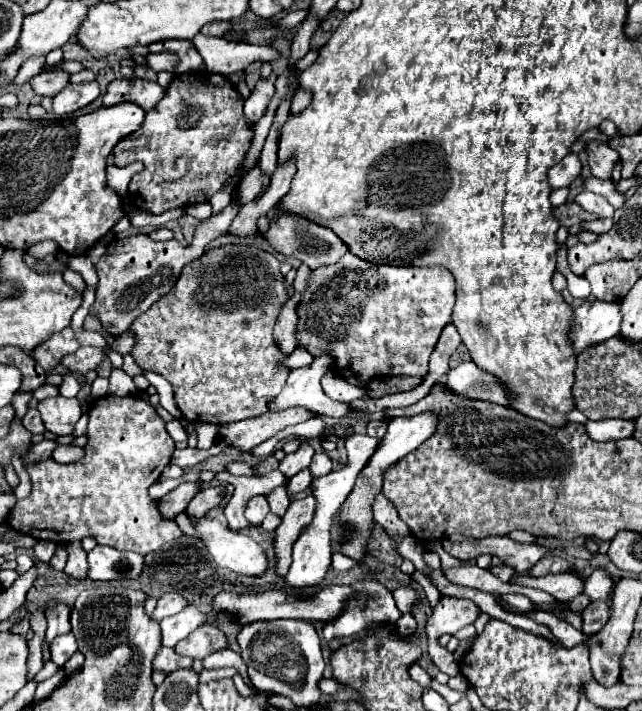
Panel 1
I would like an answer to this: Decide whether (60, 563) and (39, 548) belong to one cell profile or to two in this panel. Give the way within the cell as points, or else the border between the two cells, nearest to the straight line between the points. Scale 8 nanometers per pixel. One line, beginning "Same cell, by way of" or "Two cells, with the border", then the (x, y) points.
Two cells, with the border (49, 563), (50, 559), (52, 559), (52, 557), (54, 556), (54, 553), (56, 553), (56, 547), (58, 547), (57, 544)

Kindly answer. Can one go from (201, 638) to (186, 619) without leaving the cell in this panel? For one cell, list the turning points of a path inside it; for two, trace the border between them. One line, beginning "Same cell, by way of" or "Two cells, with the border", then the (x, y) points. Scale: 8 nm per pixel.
Two cells, with the border (174, 648), (180, 641), (182, 641), (182, 639), (189, 637), (196, 629), (199, 629), (202, 625), (206, 624)

